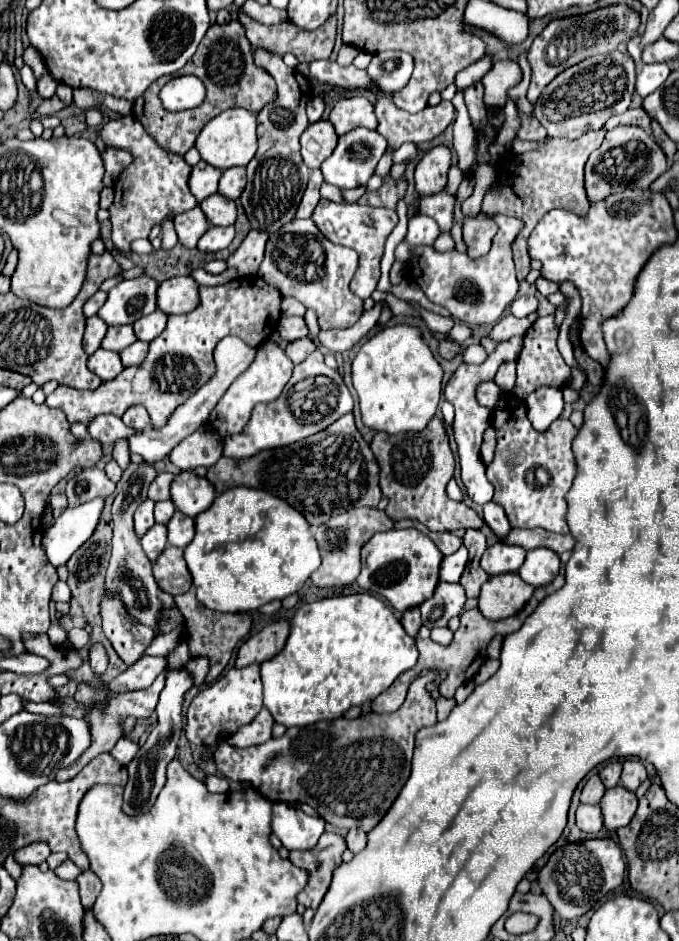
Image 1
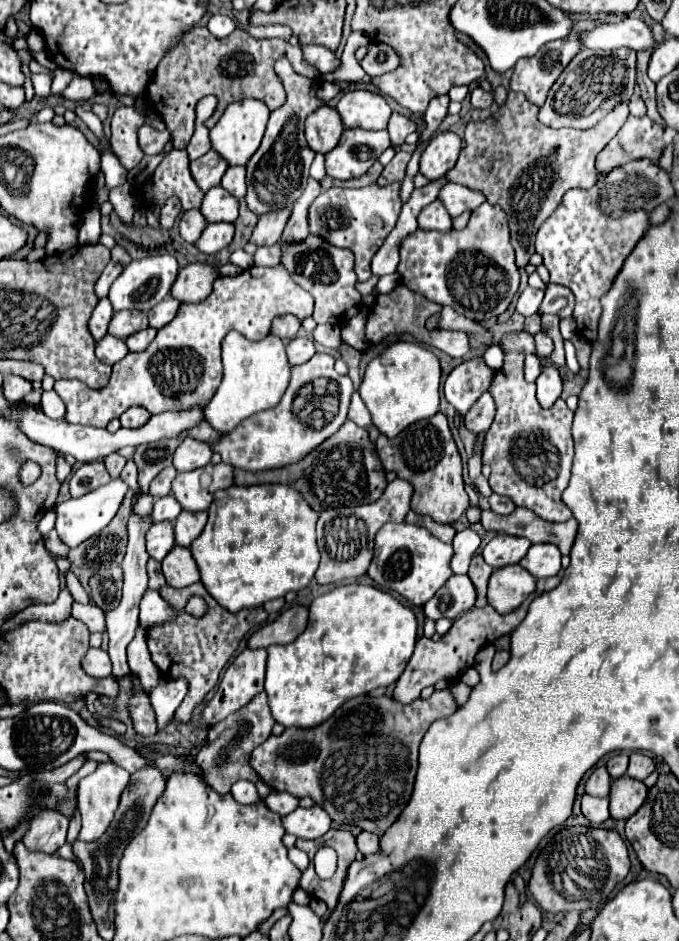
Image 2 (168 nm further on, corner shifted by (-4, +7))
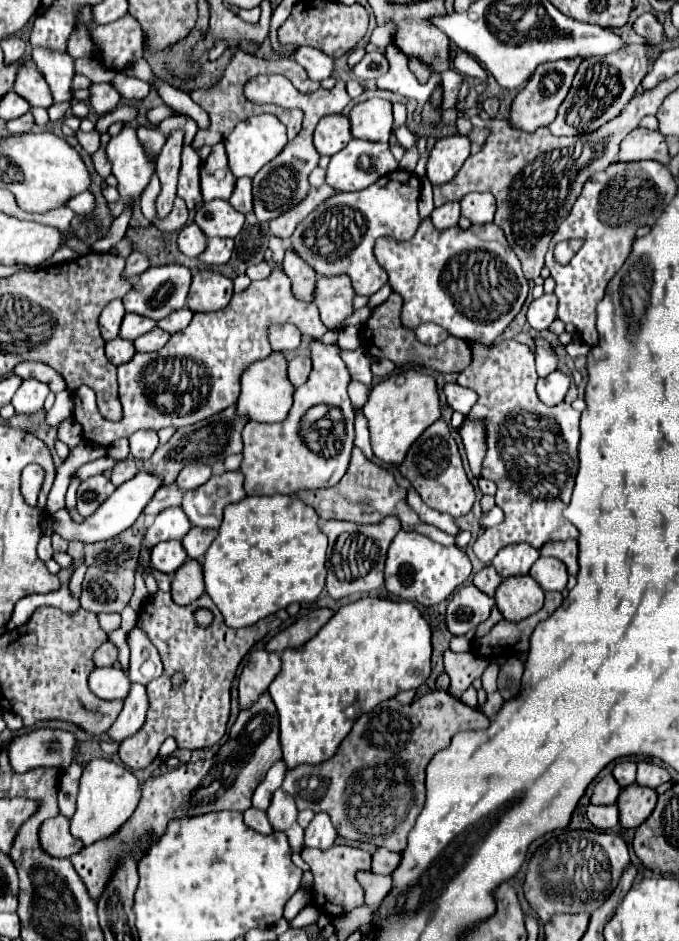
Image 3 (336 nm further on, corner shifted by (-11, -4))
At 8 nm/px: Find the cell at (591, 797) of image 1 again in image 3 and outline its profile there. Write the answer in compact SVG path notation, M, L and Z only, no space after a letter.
M606 774L596 786L594 786L594 794L590 798L592 804L616 804L616 798L620 794L620 784L614 780L612 774Z

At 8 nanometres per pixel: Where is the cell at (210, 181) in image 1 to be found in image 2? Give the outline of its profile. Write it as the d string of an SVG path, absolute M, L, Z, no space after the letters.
M209 151L203 157L191 161L191 175L201 191L209 191L211 187L221 183L221 177L227 167L229 167L227 161L223 161L223 157L219 157L219 153Z

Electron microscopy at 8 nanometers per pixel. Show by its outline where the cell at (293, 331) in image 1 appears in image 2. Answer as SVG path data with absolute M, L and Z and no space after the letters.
M283 315L283 317L275 317L273 325L271 325L271 333L275 333L281 339L293 339L297 337L301 323L295 315Z

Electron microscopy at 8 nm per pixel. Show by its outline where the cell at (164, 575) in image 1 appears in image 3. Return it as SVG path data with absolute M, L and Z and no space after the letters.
M186 560L172 576L172 600L178 606L188 606L204 594L202 564L198 560Z

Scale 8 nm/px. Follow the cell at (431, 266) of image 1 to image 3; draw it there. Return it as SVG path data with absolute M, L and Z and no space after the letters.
M424 218L416 234L406 242L398 242L394 238L380 238L374 246L374 256L378 264L388 272L388 284L392 292L398 292L404 300L400 314L404 328L414 330L424 322L434 322L442 326L450 336L466 340L468 344L478 342L490 346L516 318L528 296L528 280L522 274L520 260L508 246L504 232L494 222L480 226L474 224L468 230L460 230L460 226L438 230L434 228L430 218Z

